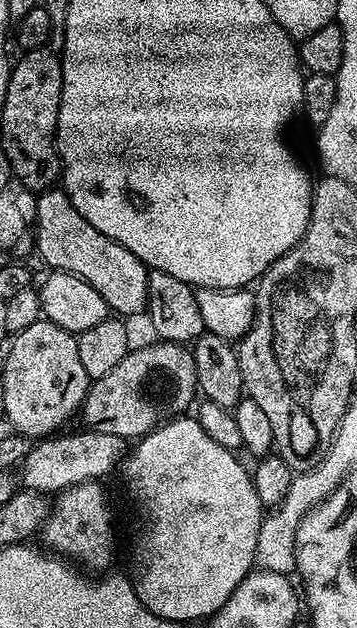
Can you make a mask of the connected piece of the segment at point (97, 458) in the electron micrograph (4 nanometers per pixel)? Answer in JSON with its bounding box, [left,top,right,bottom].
[19,428,127,496]

